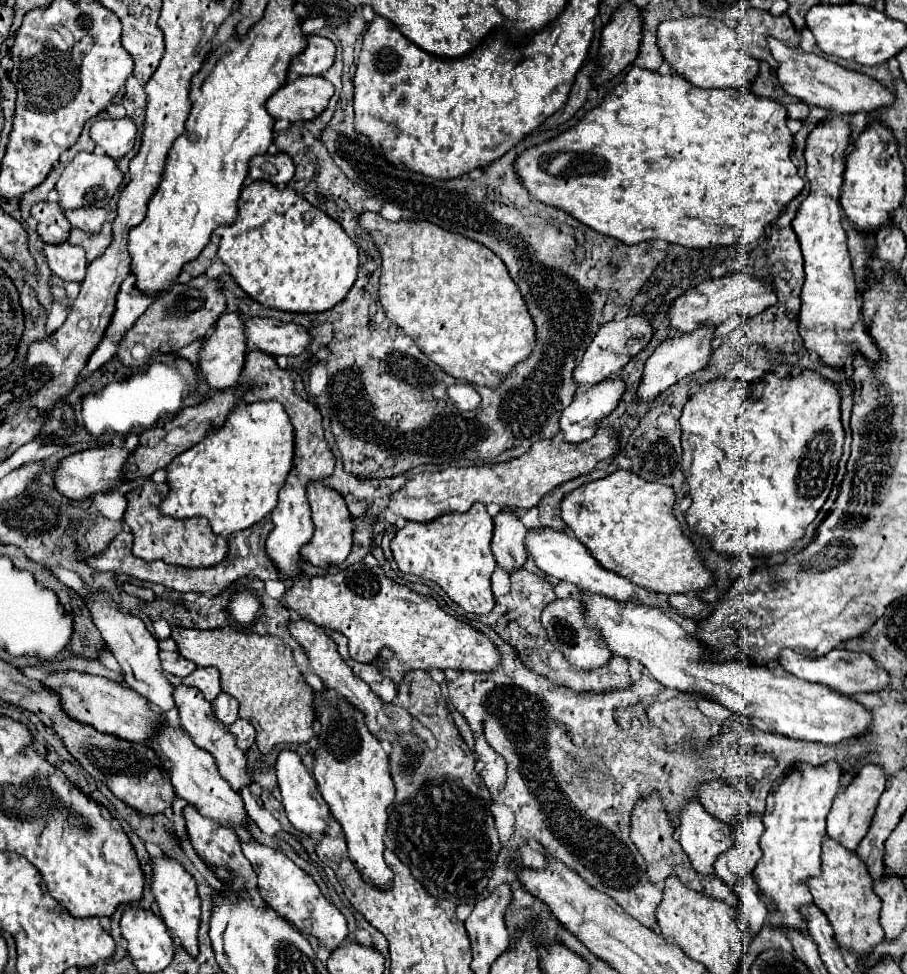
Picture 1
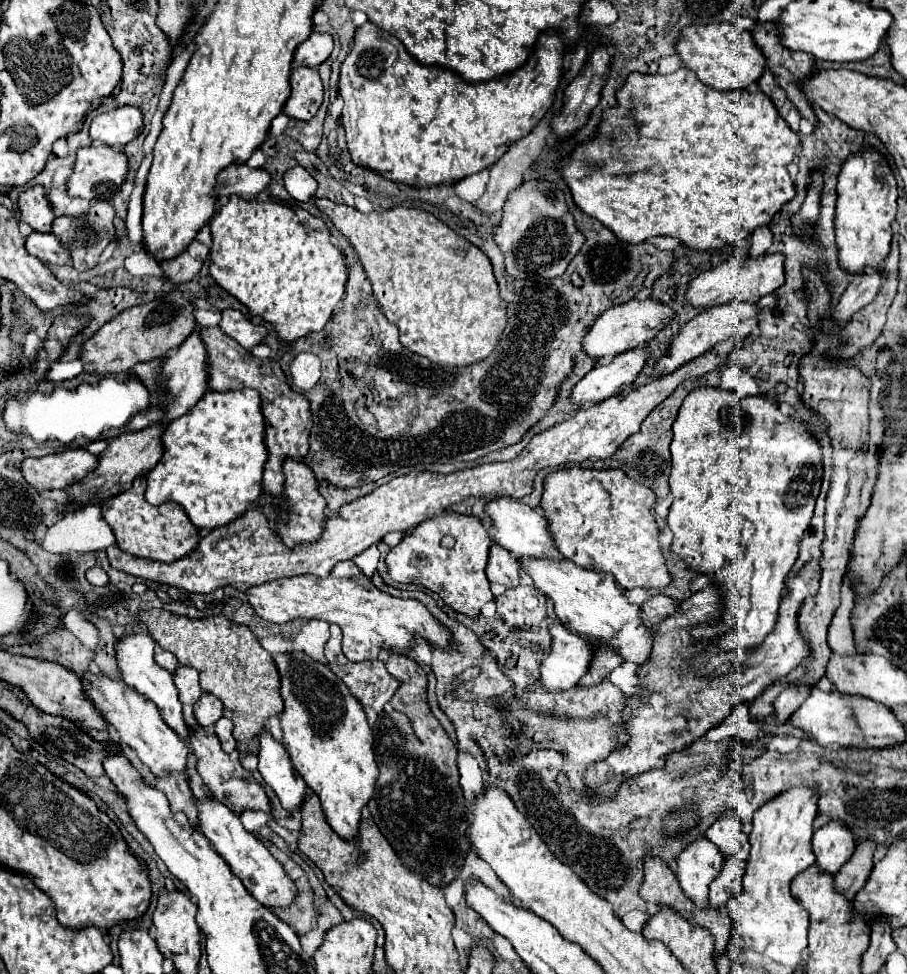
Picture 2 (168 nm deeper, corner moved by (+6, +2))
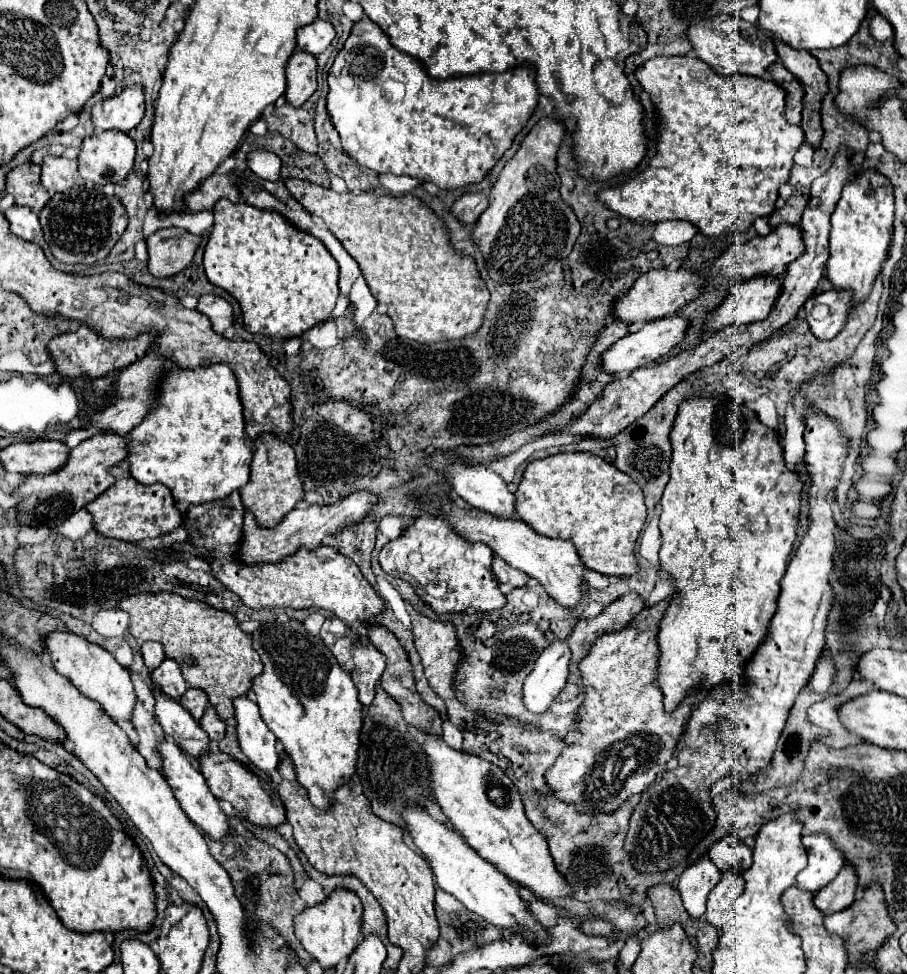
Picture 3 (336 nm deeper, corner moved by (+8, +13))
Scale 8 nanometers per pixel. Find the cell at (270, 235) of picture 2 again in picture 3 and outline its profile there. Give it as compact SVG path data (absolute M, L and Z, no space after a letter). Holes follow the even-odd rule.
M222 198L212 212L214 228L204 248L204 272L214 286L224 288L238 300L242 322L248 332L276 338L300 338L306 330L332 318L338 300L338 264L320 240L292 228L276 212L260 210L244 202L232 204Z

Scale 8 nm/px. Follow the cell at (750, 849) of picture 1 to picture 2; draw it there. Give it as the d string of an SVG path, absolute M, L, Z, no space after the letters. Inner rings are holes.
M724 859L722 871L718 873L718 879L710 883L710 905L724 909L726 903L742 893L742 875L746 871L746 861L740 859Z

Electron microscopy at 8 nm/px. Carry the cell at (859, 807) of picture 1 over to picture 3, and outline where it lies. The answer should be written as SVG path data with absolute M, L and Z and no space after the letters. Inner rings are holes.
M824 834L804 836L802 848L808 854L808 866L798 874L796 880L802 890L814 894L836 878L836 874L844 866L844 858L840 856L840 850L832 844L832 840Z

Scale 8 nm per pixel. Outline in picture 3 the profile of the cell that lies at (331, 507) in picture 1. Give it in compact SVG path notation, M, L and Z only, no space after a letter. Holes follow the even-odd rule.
M262 434L256 440L250 440L250 448L252 448L252 474L250 480L244 488L240 488L240 496L242 496L242 504L246 506L246 510L250 510L256 518L256 522L264 528L272 528L276 526L290 510L294 510L294 506L302 500L302 480L298 478L298 468L296 468L296 458L294 458L294 450L290 448L290 444L282 442L280 438L272 436L272 434Z

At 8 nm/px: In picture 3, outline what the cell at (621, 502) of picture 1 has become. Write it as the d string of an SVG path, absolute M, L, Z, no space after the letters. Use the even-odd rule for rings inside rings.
M566 452L532 460L514 496L516 514L542 536L570 540L588 570L604 576L638 572L634 544L646 520L644 496L628 474L604 458L590 452Z

